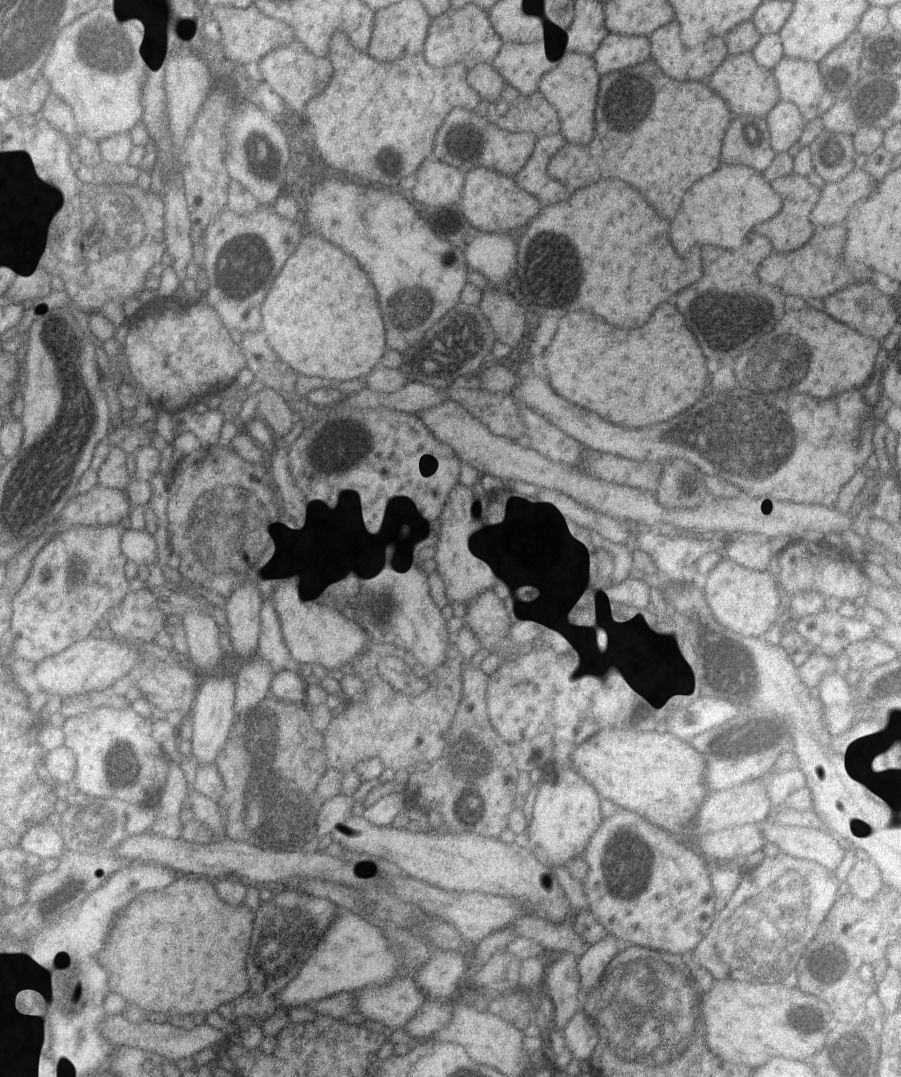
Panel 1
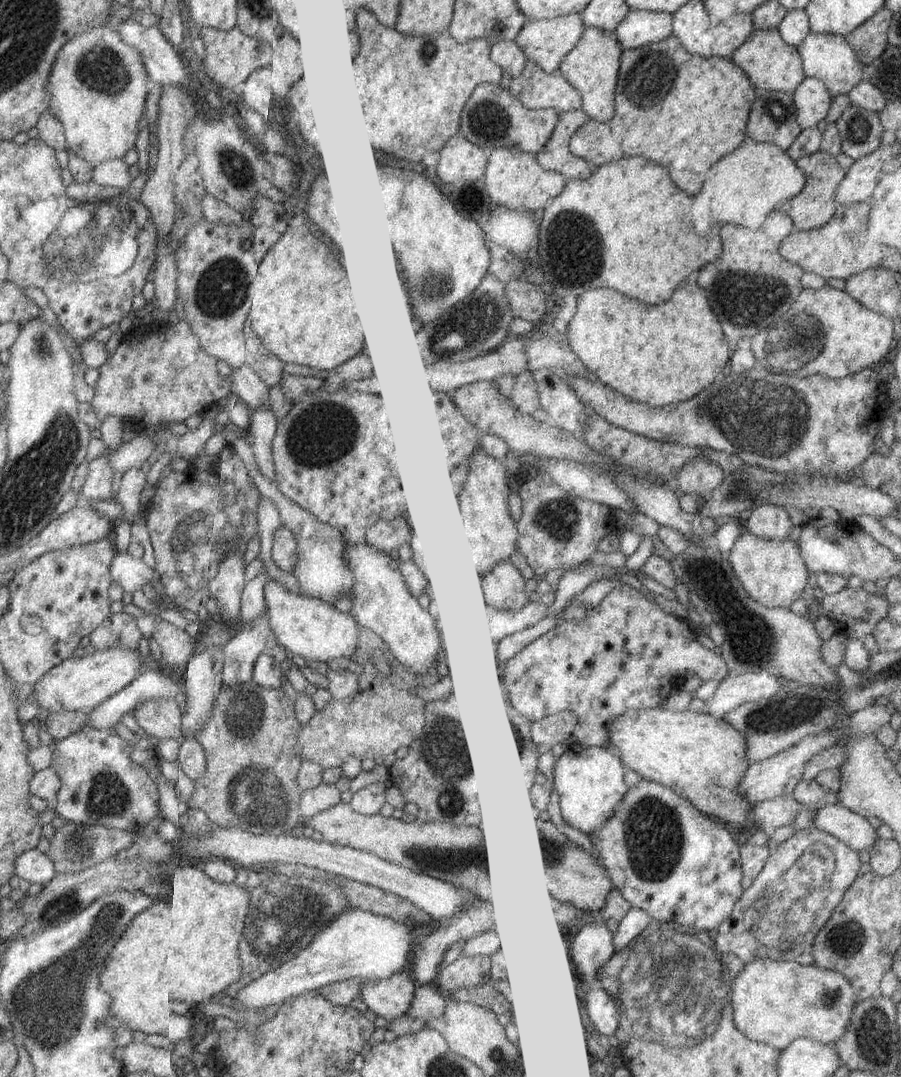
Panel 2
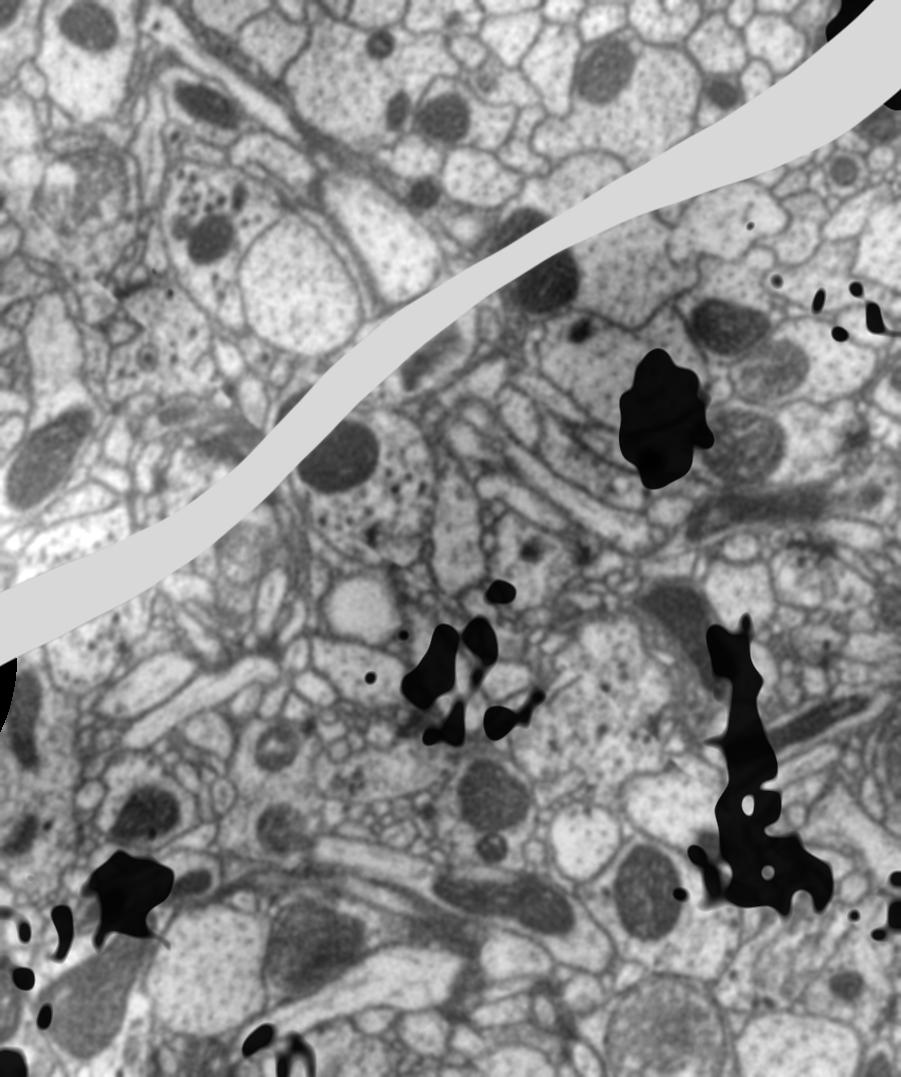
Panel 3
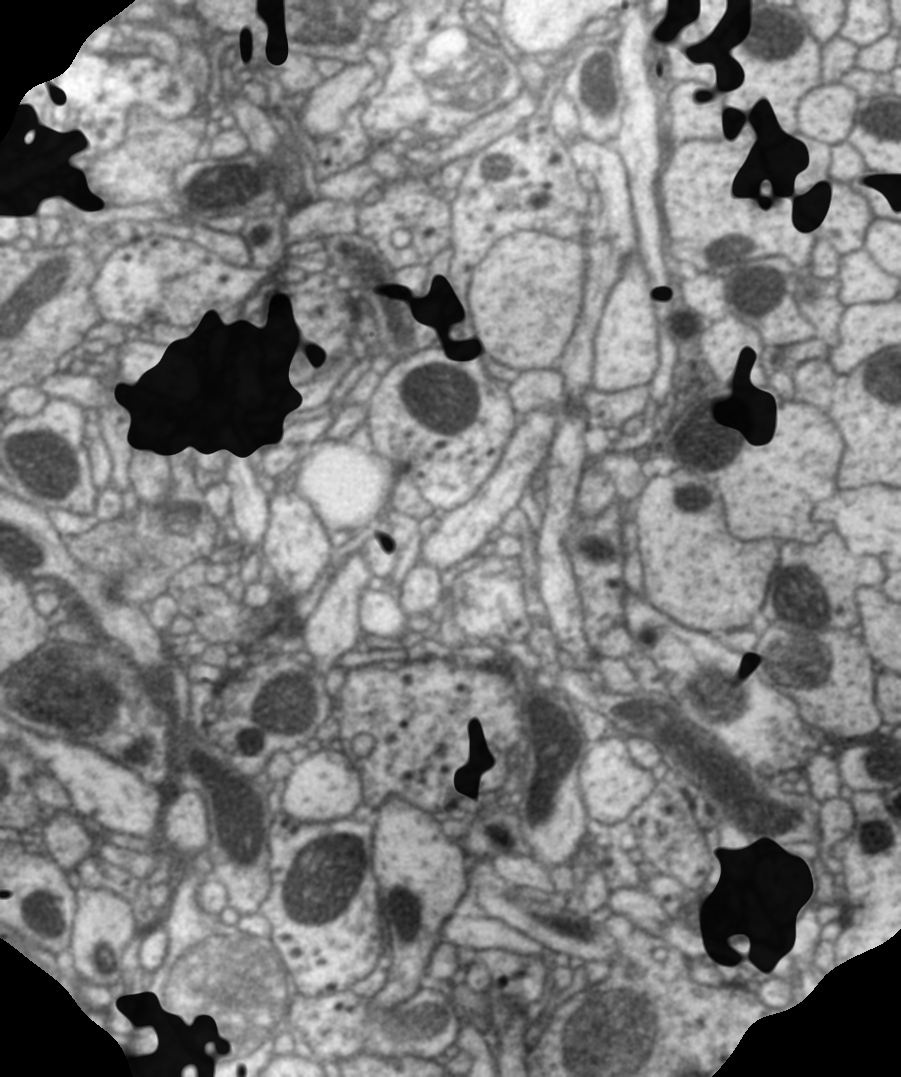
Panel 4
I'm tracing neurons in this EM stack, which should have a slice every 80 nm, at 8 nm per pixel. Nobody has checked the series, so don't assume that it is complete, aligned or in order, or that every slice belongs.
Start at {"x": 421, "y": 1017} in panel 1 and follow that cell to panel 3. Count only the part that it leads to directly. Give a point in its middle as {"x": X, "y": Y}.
{"x": 465, "y": 1040}

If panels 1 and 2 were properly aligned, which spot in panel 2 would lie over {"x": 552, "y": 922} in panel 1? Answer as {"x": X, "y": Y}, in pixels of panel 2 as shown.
{"x": 583, "y": 898}

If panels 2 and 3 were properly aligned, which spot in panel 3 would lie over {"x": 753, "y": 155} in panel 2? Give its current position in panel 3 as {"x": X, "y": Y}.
{"x": 734, "y": 192}

